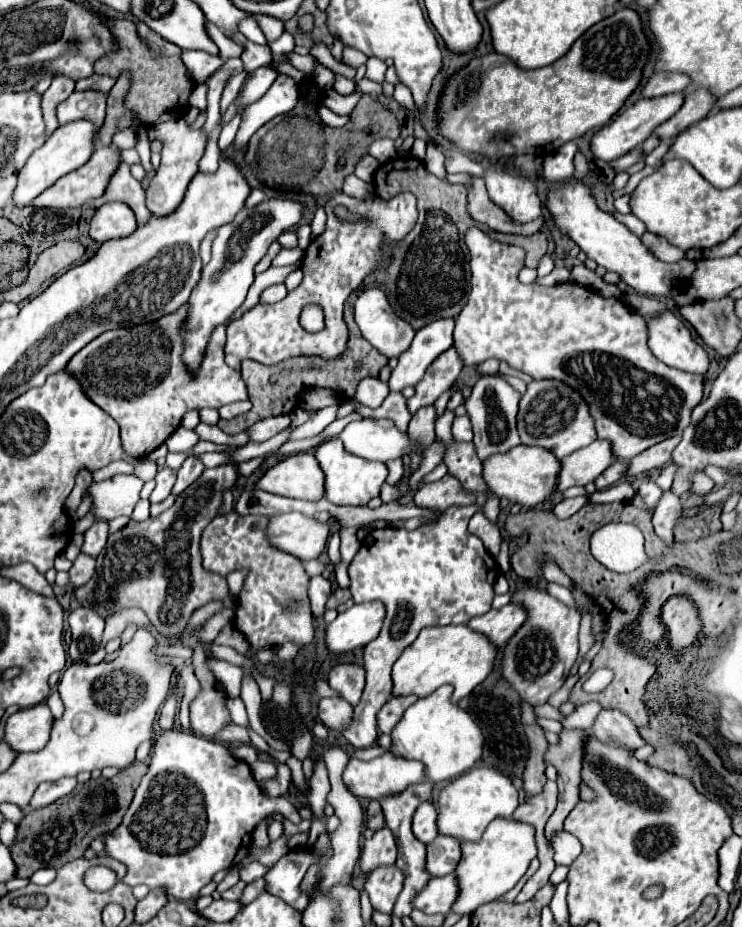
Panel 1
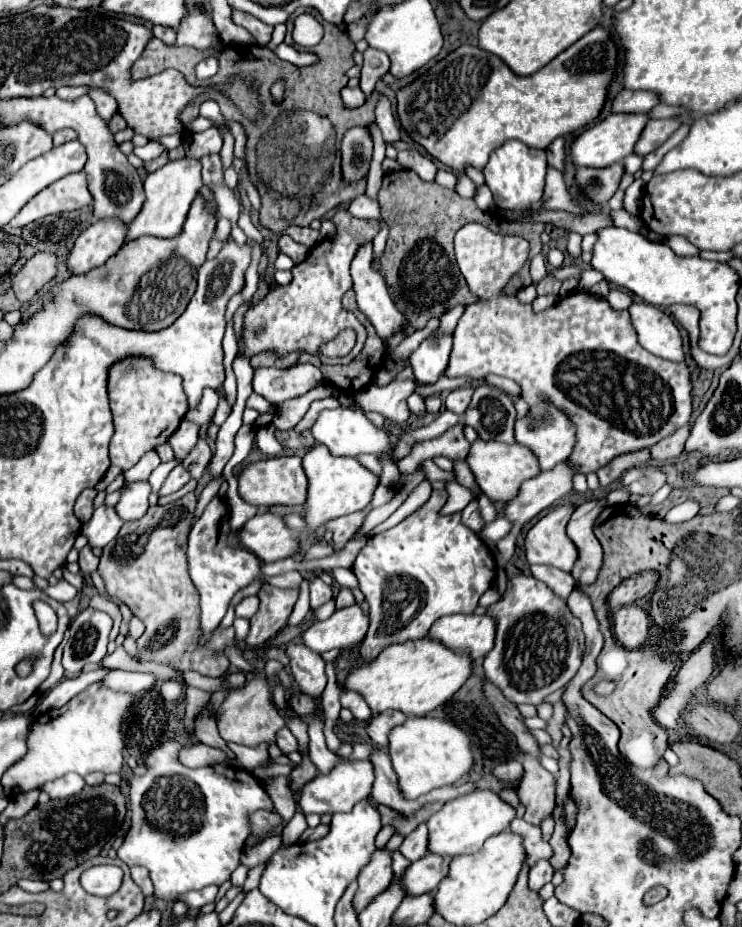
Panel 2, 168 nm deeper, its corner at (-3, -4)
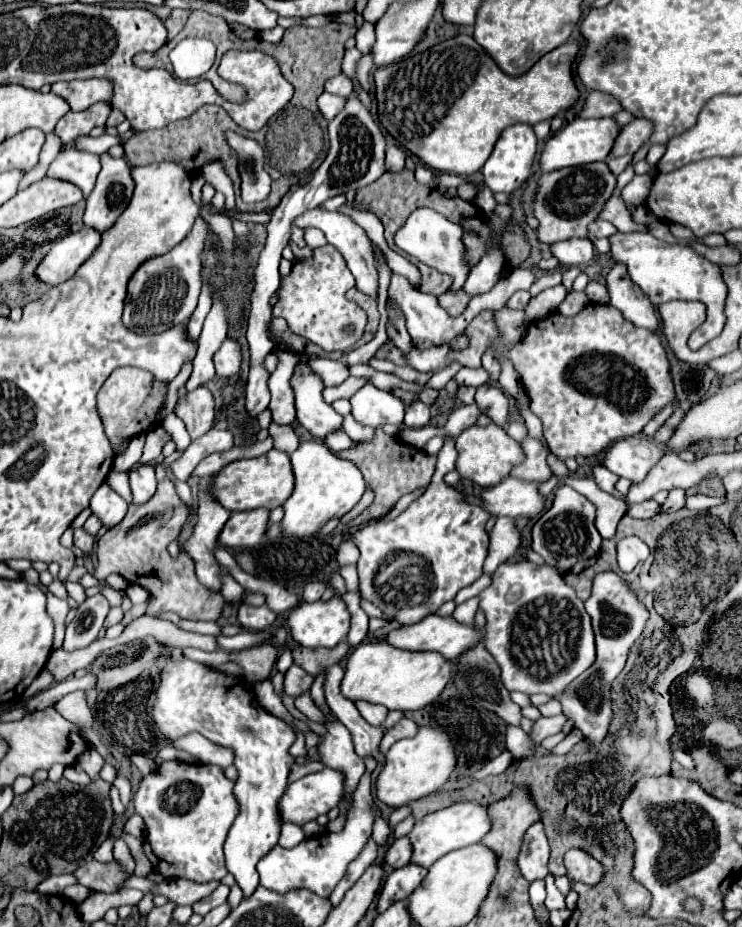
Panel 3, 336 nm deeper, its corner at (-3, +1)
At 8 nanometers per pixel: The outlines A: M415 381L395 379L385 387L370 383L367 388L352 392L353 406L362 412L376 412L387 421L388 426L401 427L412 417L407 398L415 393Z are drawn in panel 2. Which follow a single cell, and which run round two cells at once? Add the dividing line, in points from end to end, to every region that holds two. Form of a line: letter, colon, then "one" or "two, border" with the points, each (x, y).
A: one

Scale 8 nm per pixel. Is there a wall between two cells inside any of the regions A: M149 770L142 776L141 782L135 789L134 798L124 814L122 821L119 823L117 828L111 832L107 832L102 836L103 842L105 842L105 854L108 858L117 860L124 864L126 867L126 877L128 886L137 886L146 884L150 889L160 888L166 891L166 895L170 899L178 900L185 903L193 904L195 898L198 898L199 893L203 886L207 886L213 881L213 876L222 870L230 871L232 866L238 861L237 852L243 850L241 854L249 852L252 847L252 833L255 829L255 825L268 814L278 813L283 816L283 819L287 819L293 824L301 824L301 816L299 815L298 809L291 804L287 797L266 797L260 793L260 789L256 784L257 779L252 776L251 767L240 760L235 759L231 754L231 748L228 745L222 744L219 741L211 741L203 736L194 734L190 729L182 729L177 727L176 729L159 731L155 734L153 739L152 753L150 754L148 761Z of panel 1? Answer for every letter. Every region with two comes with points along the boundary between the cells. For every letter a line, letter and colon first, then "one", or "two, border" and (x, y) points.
A: one

